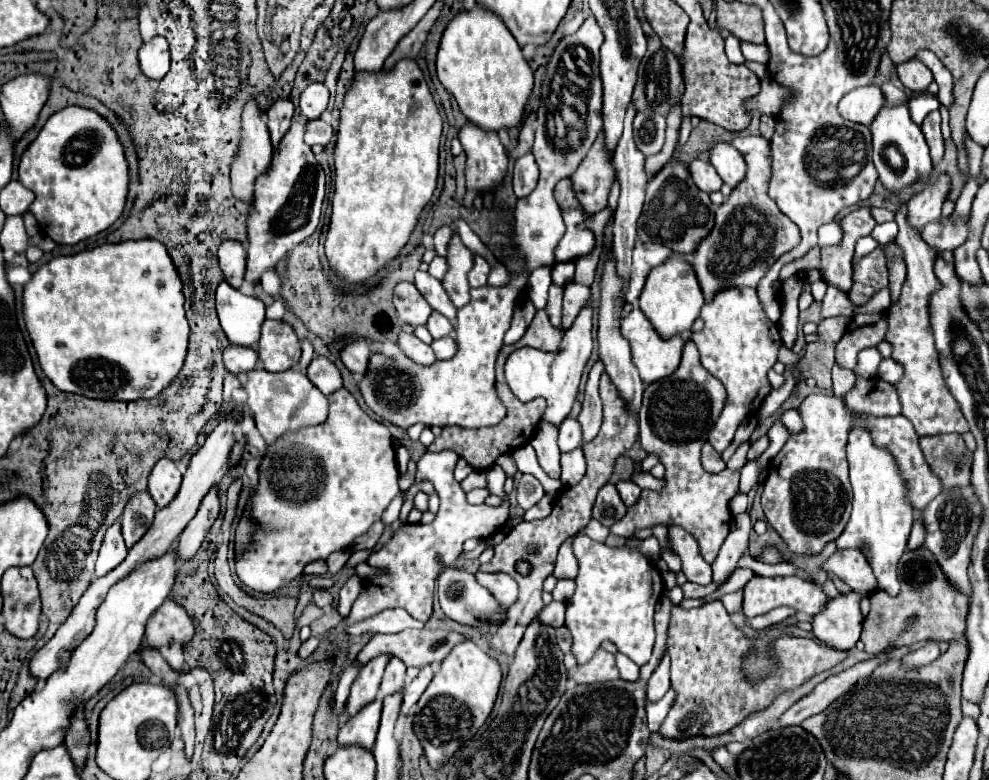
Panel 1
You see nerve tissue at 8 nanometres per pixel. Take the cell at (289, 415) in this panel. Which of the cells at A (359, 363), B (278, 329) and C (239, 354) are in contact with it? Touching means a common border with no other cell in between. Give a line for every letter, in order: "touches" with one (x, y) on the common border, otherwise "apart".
A: apart
B: touches (276, 371)
C: touches (251, 369)

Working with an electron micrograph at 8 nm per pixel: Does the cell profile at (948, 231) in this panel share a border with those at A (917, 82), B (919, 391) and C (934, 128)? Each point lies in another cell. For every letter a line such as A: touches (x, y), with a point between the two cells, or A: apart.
A: apart
B: touches (923, 240)
C: apart

